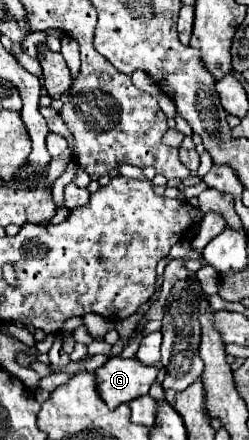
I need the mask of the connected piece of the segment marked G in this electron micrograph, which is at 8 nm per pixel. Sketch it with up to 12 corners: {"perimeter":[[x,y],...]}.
{"perimeter":[[109,357],[95,371],[109,409],[147,395],[155,367]]}

